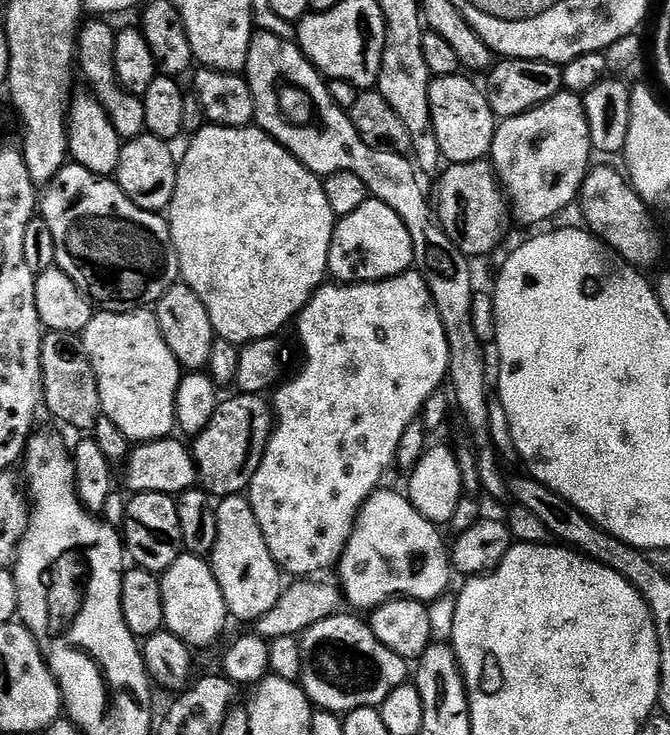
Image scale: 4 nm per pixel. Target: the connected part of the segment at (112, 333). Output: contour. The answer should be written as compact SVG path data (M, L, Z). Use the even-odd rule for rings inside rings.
M97 311L82 333L100 391L100 411L136 444L167 440L177 427L176 395L182 369L174 358L155 311Z

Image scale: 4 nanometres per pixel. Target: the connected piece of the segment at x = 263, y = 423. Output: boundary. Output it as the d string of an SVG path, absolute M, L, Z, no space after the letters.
M236 394L233 400L217 403L210 422L191 441L190 451L198 469L198 480L213 498L247 493L264 457L274 427L274 412L260 394Z

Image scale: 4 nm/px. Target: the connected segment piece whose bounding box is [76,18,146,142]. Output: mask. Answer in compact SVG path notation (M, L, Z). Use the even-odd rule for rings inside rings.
M92 18L92 21L81 27L79 36L76 37L76 55L78 57L78 68L84 71L84 76L89 80L91 91L97 100L104 105L108 117L112 119L112 125L121 141L127 142L135 136L145 135L146 114L144 113L144 102L141 97L127 92L120 85L116 77L116 66L114 64L114 42L116 41L117 29L107 24L107 19Z

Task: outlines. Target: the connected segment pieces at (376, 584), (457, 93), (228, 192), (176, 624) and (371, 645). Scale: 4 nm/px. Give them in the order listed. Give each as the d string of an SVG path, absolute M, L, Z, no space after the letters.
M377 490L366 503L360 507L356 515L356 523L352 526L352 533L346 542L344 552L340 555L338 573L340 572L339 587L342 596L356 608L371 610L381 608L387 600L403 598L405 600L418 600L421 602L433 602L448 588L448 579L454 576L450 567L450 552L444 548L444 540L440 537L441 529L432 524L411 502L407 495L400 492L384 492Z
M467 75L438 76L430 86L430 114L434 122L434 134L438 134L438 146L441 157L448 164L472 164L475 160L483 160L491 153L498 117L492 113L487 95L476 84L471 84Z
M205 126L191 137L192 145L185 150L176 169L176 189L174 198L166 210L168 229L174 242L174 250L180 259L180 280L187 284L198 298L202 298L202 306L206 306L206 314L210 314L212 331L217 337L231 344L243 346L253 344L256 340L275 337L288 323L295 321L300 311L308 305L317 288L325 283L328 271L328 255L332 245L332 235L336 229L338 217L332 212L327 202L325 181L305 166L297 156L288 151L273 136L268 135L259 126L241 128L225 128Z
M181 554L159 577L164 607L164 628L172 632L189 649L208 648L230 624L228 607L222 598L222 590L212 573L212 565L203 556Z
M337 614L310 626L300 640L302 650L302 687L317 709L337 714L347 714L359 708L379 708L380 703L410 676L409 661L403 660L394 650L387 648L372 633L371 627L356 616Z

